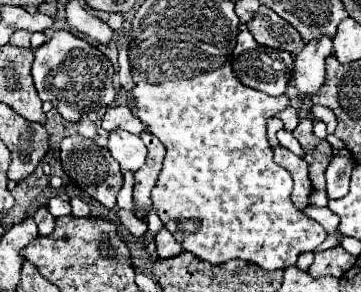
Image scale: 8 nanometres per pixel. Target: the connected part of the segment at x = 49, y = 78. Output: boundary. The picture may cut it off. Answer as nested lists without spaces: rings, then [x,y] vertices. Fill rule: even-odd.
[[[55,31],[51,41],[37,47],[33,61],[33,81],[41,101],[53,103],[59,115],[71,123],[77,123],[85,113],[97,107],[107,107],[115,99],[111,61],[87,41],[75,37],[69,31]]]

